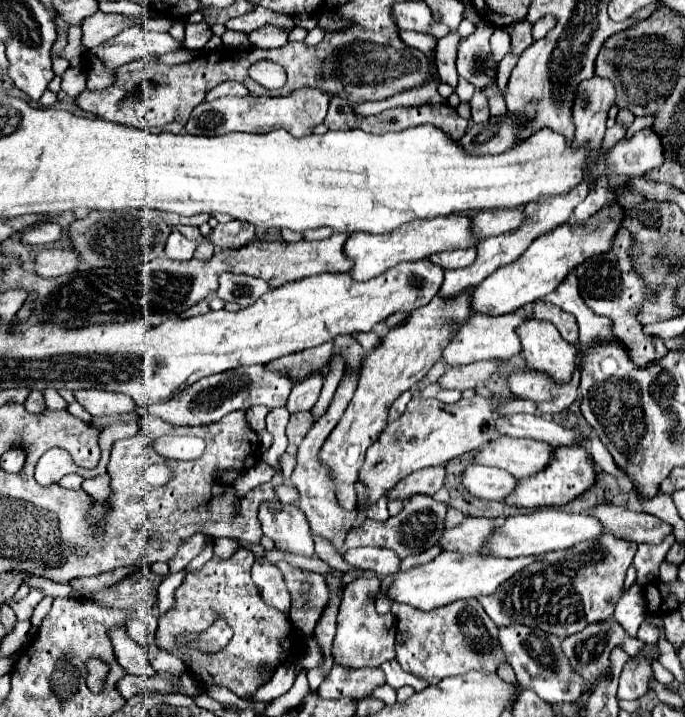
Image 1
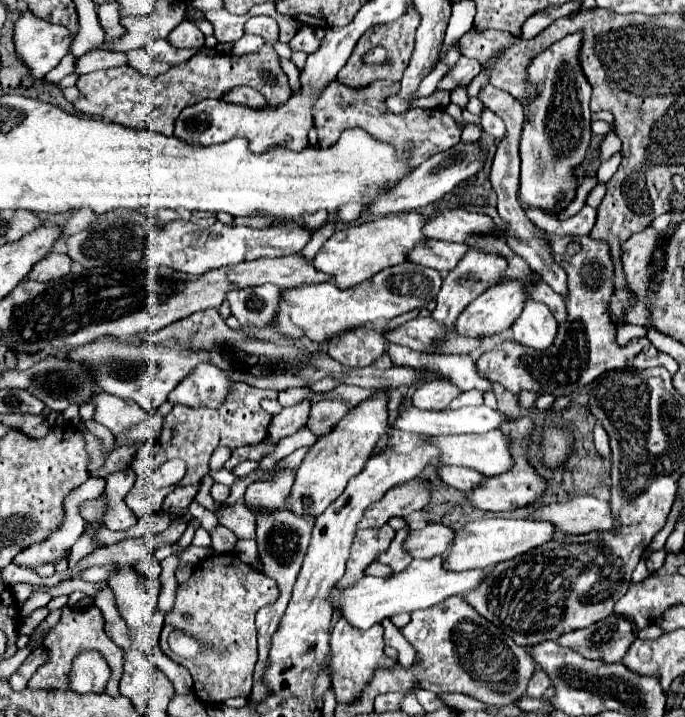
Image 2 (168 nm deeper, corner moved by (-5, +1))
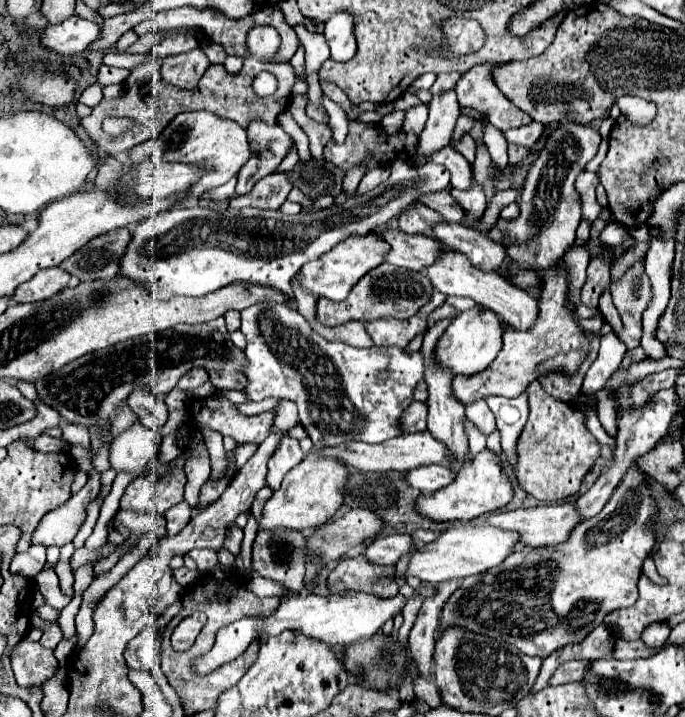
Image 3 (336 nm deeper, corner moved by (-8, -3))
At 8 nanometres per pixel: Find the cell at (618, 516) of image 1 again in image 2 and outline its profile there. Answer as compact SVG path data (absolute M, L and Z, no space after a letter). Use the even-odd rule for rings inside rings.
M576 496L568 502L556 502L556 504L542 506L534 514L534 518L548 520L566 534L610 530L616 524L608 502L598 500L596 496Z

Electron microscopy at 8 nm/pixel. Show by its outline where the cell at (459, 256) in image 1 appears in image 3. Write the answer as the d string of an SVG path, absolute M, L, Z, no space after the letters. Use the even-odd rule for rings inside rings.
M397 228L375 230L379 238L391 244L391 250L385 254L385 262L409 270L425 270L437 260L441 244L425 234L405 234Z

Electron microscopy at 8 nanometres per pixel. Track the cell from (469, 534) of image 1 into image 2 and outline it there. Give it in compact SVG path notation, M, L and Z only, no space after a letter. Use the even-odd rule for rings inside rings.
M428 524L422 530L410 532L406 540L406 548L414 558L432 558L432 556L444 556L444 550L448 550L448 542L452 542L454 528L446 528L440 524Z

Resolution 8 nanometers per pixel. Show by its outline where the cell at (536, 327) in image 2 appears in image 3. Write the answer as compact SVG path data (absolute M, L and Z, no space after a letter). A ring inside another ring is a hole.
M443 248L439 258L437 258L437 262L427 268L427 278L431 280L435 290L439 290L439 292L443 292L447 296L469 296L477 304L481 304L481 306L493 310L495 314L499 314L515 330L529 328L535 322L537 314L539 314L539 308L537 308L539 302L533 300L525 290L513 286L511 282L507 282L497 272L483 272L483 270L479 270L477 266L473 266L469 262L469 258L463 252L457 252L457 250Z

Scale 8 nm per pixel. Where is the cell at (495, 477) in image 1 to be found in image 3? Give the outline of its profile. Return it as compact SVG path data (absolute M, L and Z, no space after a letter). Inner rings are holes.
M435 464L419 466L405 474L407 486L417 488L423 494L431 494L431 492L447 486L453 480L455 480L455 472L451 472L447 466L435 466Z

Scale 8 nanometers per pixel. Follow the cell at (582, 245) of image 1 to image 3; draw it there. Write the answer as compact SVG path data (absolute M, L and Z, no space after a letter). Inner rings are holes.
M475 306L467 312L461 312L457 318L451 320L449 328L439 338L435 346L435 362L439 362L443 370L451 370L455 376L457 374L471 376L485 370L501 350L503 328L499 320L501 318L495 316L491 310L487 310L485 306Z

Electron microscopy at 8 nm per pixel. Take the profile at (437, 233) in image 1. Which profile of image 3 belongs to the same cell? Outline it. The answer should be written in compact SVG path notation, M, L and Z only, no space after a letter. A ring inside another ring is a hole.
M377 234L351 236L345 242L339 242L337 246L333 246L319 260L303 266L303 270L299 270L299 274L297 274L297 282L301 288L311 292L315 298L343 300L343 298L347 298L351 288L359 282L359 278L363 274L367 274L371 268L375 268L383 262L383 254L387 254L387 252L389 252L389 244L383 242Z

